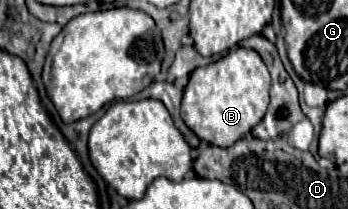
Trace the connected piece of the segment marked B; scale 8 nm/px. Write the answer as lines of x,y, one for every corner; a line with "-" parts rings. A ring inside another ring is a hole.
233,47
219,61
197,67
183,91
181,117
193,133
219,147
229,147
249,133
265,115
269,105
269,71
257,51

